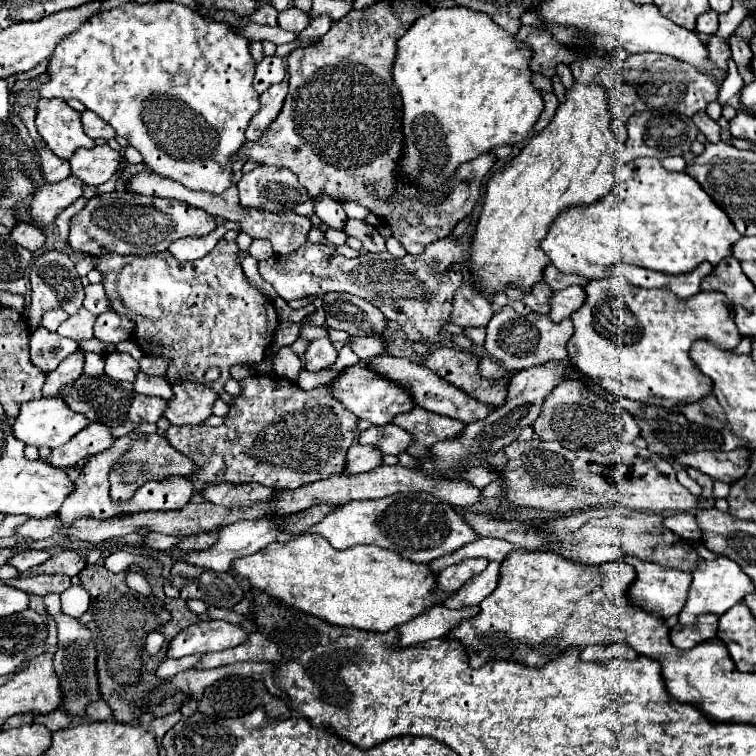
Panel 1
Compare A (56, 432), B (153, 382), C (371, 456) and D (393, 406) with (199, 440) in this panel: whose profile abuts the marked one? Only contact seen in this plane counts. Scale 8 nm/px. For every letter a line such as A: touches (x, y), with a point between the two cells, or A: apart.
A: apart
B: apart
C: touches (346, 456)
D: touches (342, 403)

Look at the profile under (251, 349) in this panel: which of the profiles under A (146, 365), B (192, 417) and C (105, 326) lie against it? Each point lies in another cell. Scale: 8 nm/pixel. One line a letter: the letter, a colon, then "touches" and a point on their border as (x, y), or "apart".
A: touches (160, 356)
B: touches (198, 383)
C: touches (134, 329)

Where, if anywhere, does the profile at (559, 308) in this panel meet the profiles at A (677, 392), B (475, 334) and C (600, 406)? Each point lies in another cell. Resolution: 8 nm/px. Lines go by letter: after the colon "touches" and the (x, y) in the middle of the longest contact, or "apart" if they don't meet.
A: touches (583, 302)
B: apart
C: apart

